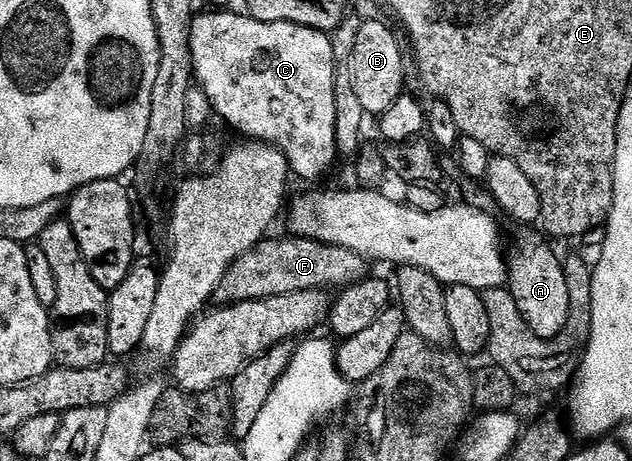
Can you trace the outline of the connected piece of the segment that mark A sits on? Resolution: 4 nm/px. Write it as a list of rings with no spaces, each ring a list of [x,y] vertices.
[[[526,229],[518,239],[518,252],[508,259],[508,290],[520,309],[522,323],[541,339],[555,339],[568,325],[570,302],[563,260],[549,247],[547,236]]]

